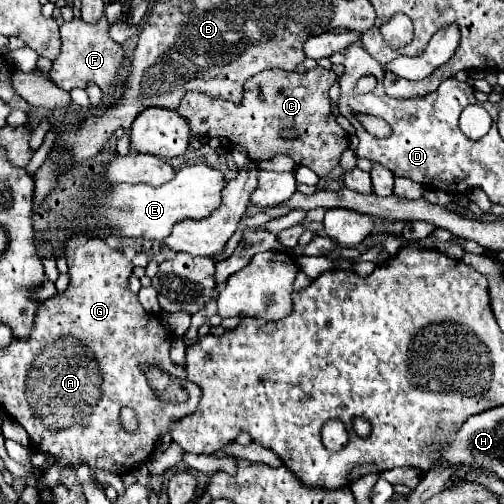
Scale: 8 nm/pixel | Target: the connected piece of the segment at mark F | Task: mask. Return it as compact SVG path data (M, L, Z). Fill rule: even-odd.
M102 16L96 24L86 24L80 18L72 18L70 22L64 22L60 26L62 36L62 52L52 64L50 78L60 86L62 90L74 90L74 88L86 88L88 84L96 84L102 88L102 92L112 92L114 80L118 76L118 70L124 64L124 48L116 44L110 38L110 22L106 16Z

